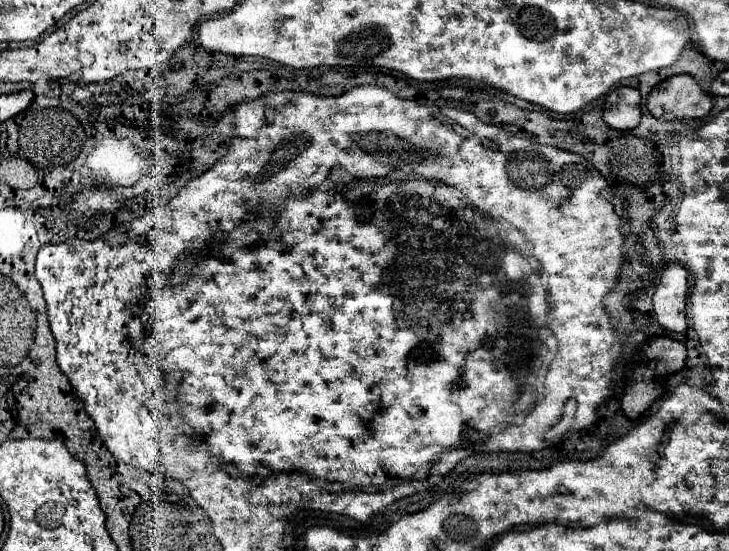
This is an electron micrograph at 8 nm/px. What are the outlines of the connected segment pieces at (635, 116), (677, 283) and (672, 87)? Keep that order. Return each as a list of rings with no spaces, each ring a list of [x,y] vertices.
[[[619,87],[605,99],[603,119],[611,129],[629,131],[641,123],[641,95],[633,87]]]
[[[671,263],[663,269],[661,283],[653,297],[655,317],[659,325],[673,333],[685,333],[687,331],[685,303],[687,303],[687,271],[681,265]]]
[[[673,75],[649,93],[647,109],[659,119],[695,119],[711,111],[711,97],[691,75]]]

